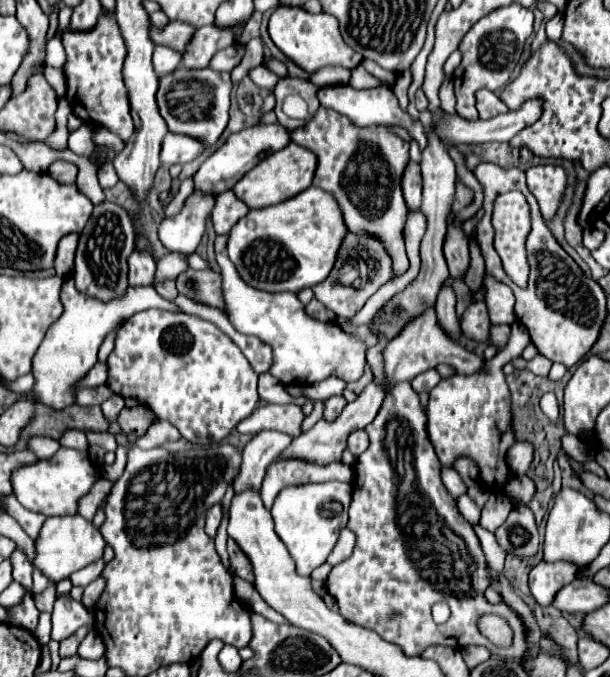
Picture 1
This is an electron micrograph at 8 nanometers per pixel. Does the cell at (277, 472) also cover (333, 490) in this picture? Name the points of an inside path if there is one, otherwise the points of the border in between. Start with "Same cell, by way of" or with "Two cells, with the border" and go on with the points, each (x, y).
Two cells, with the border (270, 510), (272, 510), (276, 497), (286, 487), (304, 486), (310, 483), (325, 483), (328, 481), (341, 481), (353, 484)

